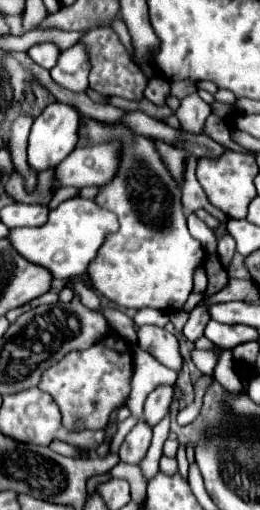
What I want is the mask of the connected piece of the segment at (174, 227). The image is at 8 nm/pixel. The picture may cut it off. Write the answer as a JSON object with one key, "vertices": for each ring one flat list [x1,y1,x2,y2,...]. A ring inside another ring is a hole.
{"vertices":[[79,111,77,147,119,143,119,167,111,181,99,185,95,203,117,215,119,229,109,233,89,265,93,289,123,307,155,307,177,311,187,301,193,275,205,261,205,251,187,229,181,187,163,163,153,137,137,135,125,123,105,123]]}

